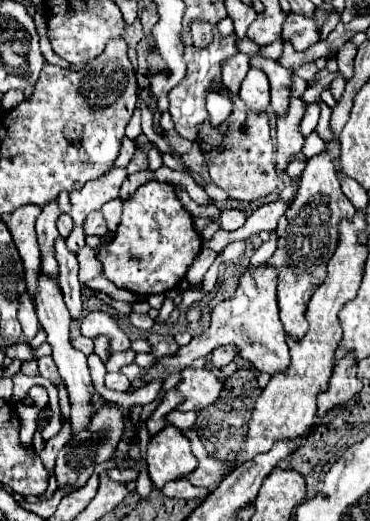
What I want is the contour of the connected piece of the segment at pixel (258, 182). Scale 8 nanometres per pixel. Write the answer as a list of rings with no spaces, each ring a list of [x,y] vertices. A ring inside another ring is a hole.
[[[222,86],[216,94],[230,98],[234,108],[220,126],[212,126],[210,118],[200,124],[196,140],[204,154],[204,162],[208,166],[210,178],[226,194],[230,194],[230,198],[238,198],[244,202],[262,200],[268,194],[272,194],[278,184],[278,176],[274,170],[274,144],[270,140],[268,114],[250,112],[244,106],[244,102],[240,102],[240,98],[234,96],[226,86]]]

